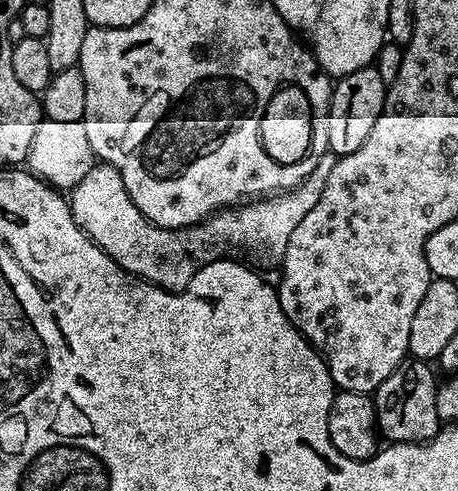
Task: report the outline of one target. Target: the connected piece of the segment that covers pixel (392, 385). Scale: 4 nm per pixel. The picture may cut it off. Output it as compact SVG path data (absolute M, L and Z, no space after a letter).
M408 358L397 366L397 370L393 370L393 374L389 374L389 378L385 378L385 382L381 382L381 386L376 388L373 393L375 402L375 422L379 426L379 430L384 441L391 444L425 444L429 440L434 440L436 434L439 433L441 421L437 414L437 379L431 373L432 365L425 360L416 360Z

